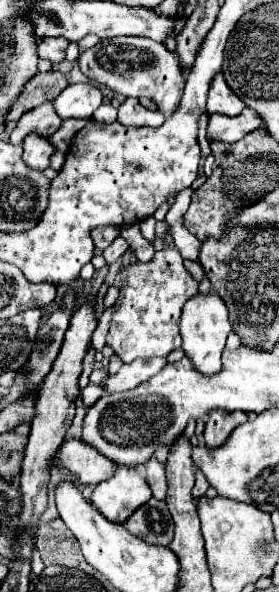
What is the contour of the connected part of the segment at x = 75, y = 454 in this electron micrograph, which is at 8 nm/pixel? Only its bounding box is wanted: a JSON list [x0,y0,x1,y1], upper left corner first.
[56,439,118,485]

